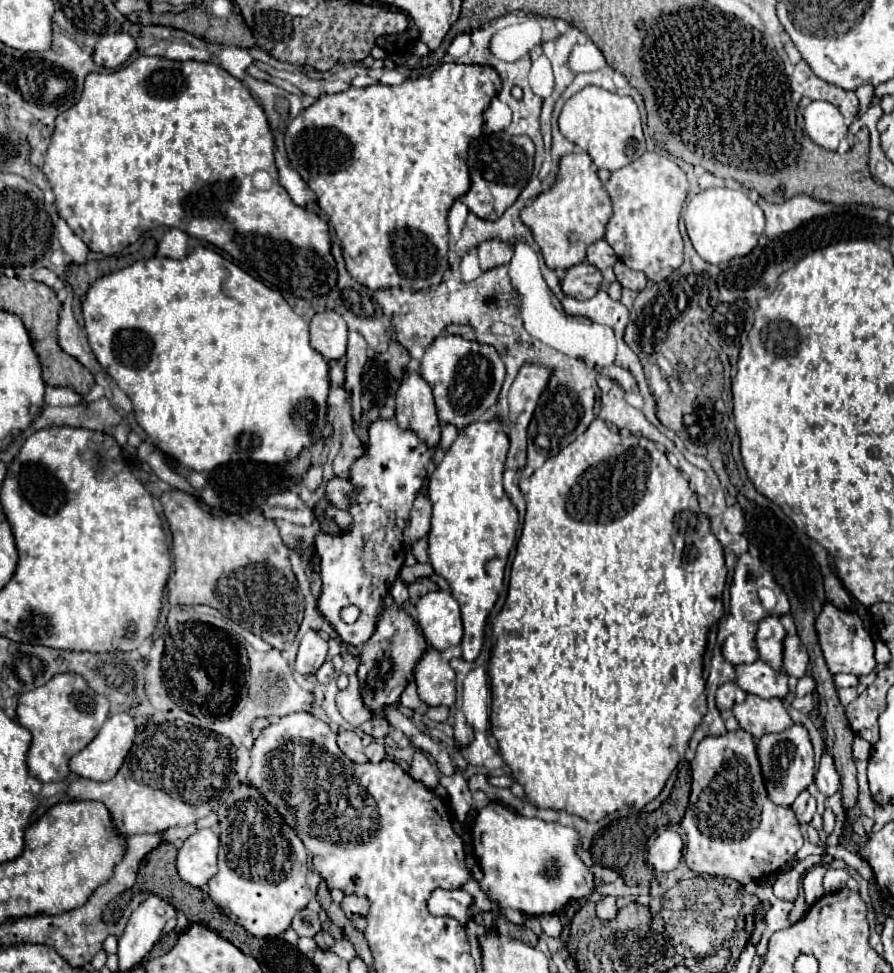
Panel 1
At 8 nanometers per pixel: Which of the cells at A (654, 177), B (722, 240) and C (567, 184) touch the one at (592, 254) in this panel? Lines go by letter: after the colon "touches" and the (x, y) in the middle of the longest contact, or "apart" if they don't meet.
A: touches (611, 249)
B: apart
C: touches (589, 245)

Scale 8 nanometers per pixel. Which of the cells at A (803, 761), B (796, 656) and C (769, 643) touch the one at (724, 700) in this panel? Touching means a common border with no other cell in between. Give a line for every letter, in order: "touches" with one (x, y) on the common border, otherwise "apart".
A: apart
B: apart
C: apart

